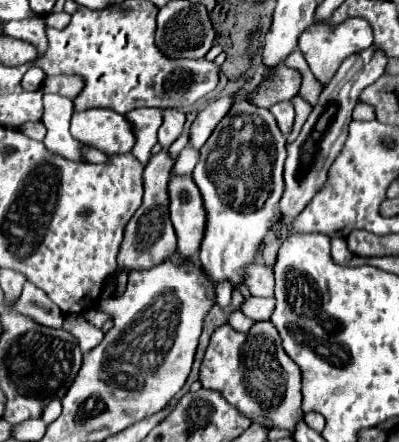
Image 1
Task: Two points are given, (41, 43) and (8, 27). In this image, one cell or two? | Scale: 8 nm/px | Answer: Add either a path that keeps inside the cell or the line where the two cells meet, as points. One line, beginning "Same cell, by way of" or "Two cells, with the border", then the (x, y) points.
Same cell, by way of (26, 33)

